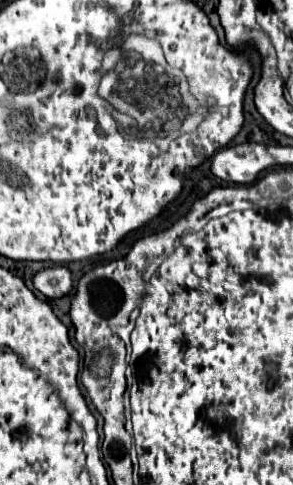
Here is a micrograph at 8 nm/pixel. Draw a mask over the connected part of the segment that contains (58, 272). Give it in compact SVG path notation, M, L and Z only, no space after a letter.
M54 265L54 267L46 267L40 269L34 279L32 279L34 287L44 293L50 299L62 297L72 289L72 275L70 269L64 265Z

